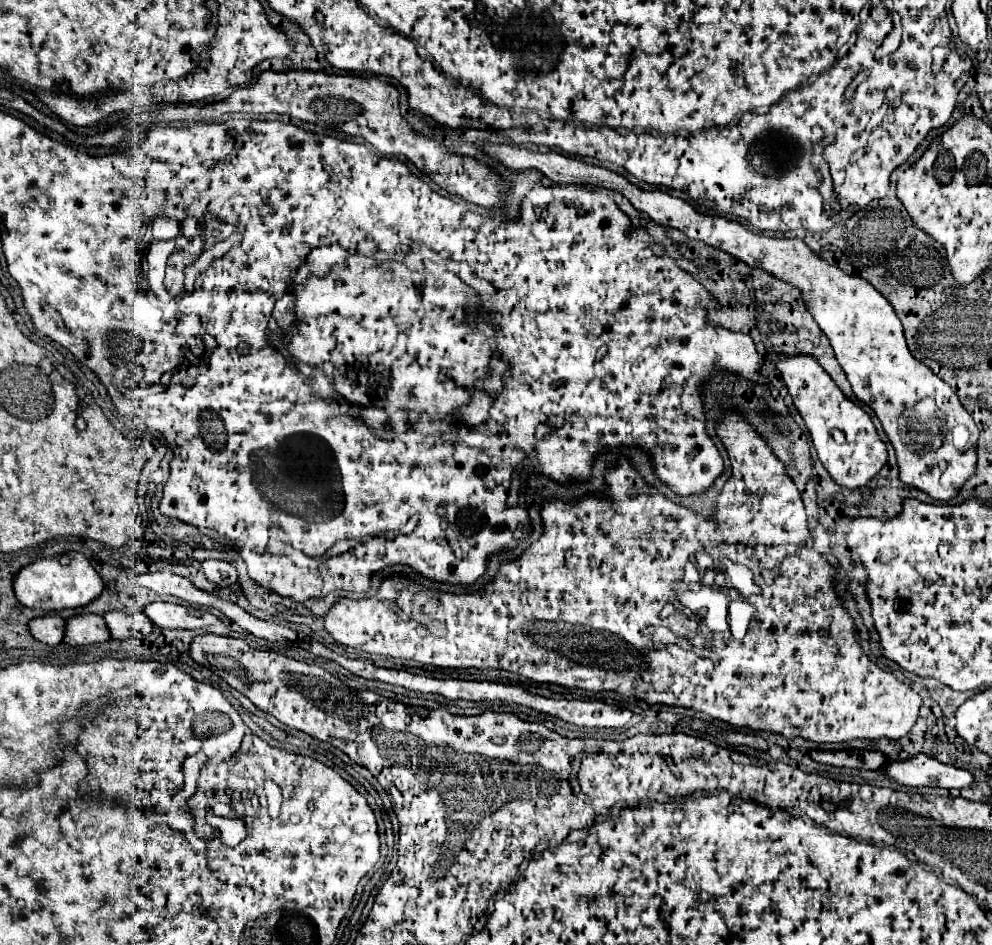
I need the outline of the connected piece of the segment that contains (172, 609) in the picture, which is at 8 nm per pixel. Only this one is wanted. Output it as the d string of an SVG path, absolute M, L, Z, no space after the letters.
M151 602L143 606L143 614L159 628L201 628L211 626L217 622L217 618L201 608L193 606L181 606L181 604L169 604L169 602Z

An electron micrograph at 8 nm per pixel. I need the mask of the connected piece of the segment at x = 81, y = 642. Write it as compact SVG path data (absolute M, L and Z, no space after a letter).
M79 614L65 620L65 638L69 646L87 646L97 642L107 642L109 630L99 614Z

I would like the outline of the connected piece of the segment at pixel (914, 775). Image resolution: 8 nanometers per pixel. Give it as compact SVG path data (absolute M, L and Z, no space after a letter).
M915 754L909 760L889 760L883 772L903 786L939 786L939 788L967 788L973 776L967 770L939 762L927 754Z

